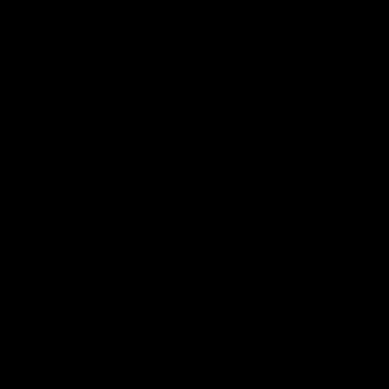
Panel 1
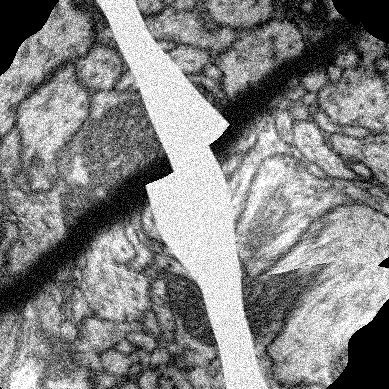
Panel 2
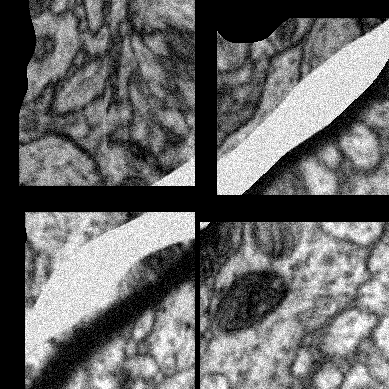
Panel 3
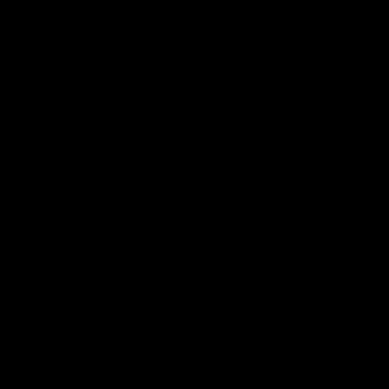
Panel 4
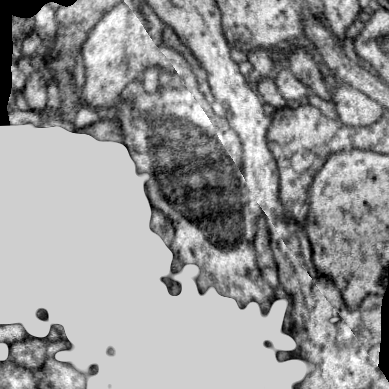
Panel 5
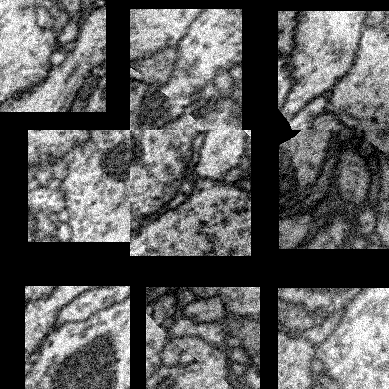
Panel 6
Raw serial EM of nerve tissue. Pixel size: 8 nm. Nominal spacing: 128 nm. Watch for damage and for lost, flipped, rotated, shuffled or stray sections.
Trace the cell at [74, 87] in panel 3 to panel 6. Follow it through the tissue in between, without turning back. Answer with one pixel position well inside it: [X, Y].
[353, 177]

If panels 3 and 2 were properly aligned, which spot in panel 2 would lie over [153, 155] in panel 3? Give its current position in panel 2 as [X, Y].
[281, 150]

